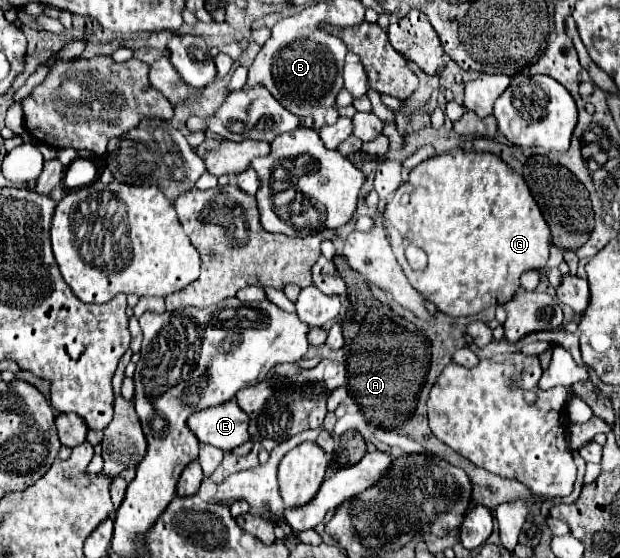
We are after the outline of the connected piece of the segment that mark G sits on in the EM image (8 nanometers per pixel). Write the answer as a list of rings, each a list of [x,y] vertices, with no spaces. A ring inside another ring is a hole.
[[[457,149],[419,163],[387,203],[383,225],[409,283],[433,301],[439,311],[451,317],[477,315],[485,307],[507,303],[519,289],[521,273],[527,269],[543,269],[549,259],[547,237],[551,241],[551,233],[539,205],[535,203],[525,179],[493,153]],[[409,245],[427,253],[429,261],[423,271],[415,271],[407,263],[405,249]]]

